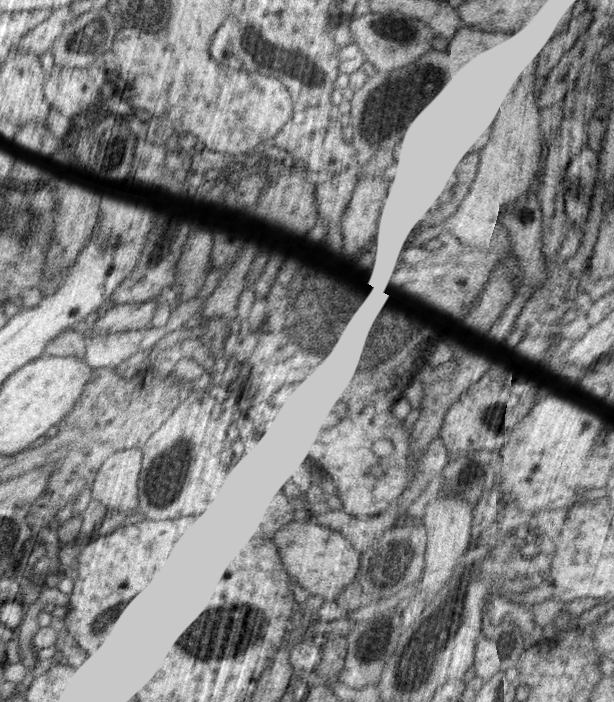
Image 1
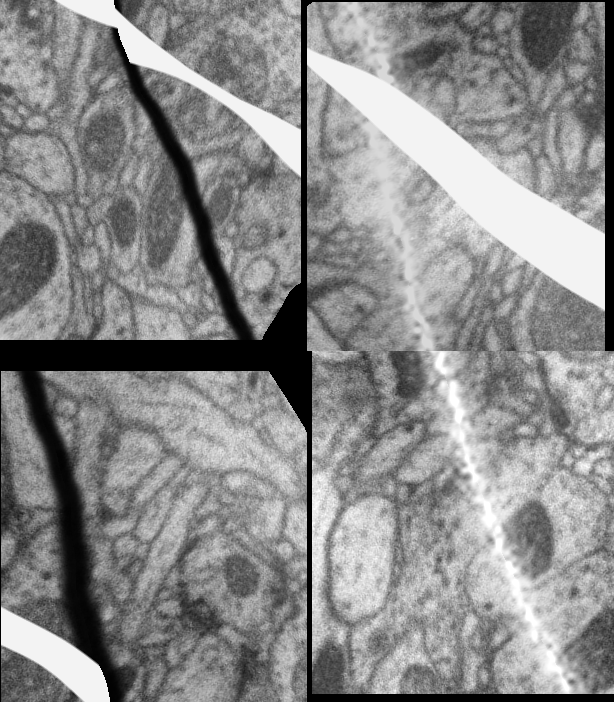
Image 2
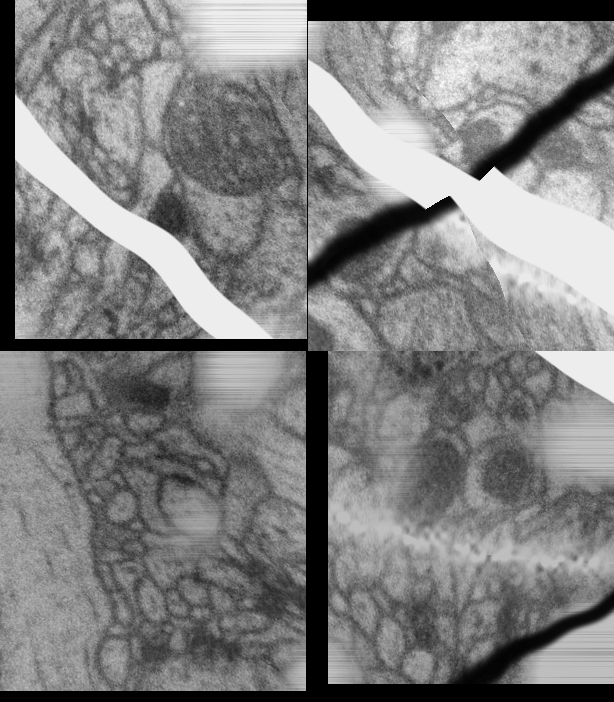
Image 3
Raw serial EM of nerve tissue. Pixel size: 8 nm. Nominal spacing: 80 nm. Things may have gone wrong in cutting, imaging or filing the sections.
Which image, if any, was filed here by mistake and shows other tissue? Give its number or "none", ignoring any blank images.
3

